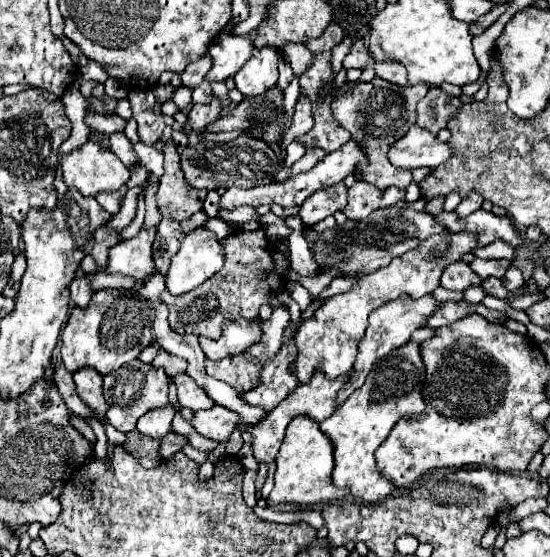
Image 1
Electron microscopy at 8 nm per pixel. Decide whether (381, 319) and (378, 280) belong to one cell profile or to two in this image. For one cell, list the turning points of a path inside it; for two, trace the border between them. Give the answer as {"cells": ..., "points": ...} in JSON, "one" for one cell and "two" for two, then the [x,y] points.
{"cells":"two","points":[[362,339],[368,327],[370,314],[375,309],[407,296]]}

